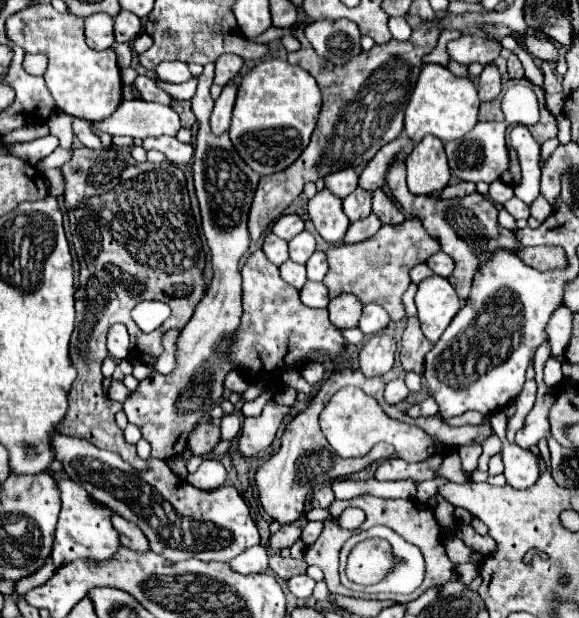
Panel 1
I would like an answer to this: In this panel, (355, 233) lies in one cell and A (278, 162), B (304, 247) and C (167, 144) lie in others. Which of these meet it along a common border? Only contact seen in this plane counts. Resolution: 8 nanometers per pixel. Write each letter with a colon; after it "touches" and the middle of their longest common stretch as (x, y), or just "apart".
A: apart
B: apart
C: apart

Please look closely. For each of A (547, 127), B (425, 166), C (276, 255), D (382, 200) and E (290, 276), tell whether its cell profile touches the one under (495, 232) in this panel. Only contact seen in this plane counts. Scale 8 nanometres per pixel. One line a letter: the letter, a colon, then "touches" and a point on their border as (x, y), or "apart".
A: apart
B: touches (408, 187)
C: apart
D: touches (400, 207)
E: apart

